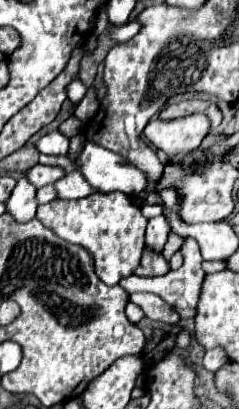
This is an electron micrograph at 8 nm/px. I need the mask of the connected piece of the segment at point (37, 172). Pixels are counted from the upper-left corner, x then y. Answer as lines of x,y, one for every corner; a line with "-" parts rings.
36,164
34,168
28,170
28,180
30,180
36,188
46,186
46,184
54,184
54,182
60,180
62,176
66,176
66,172
62,172
62,168
54,168
54,166

